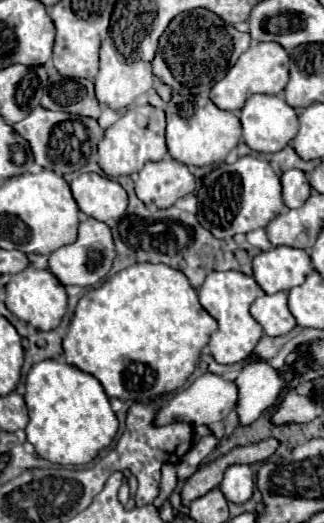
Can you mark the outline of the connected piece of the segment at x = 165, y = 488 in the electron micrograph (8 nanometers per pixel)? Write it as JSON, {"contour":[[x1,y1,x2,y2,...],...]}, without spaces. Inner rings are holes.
{"contour":[[164,465,162,467,162,481,160,481,160,493,158,493,158,497,154,499,154,505,156,507,160,507,168,497,170,497,170,493,174,491,174,487,176,487,176,483,178,483,178,477,176,477,176,467,174,465]]}

